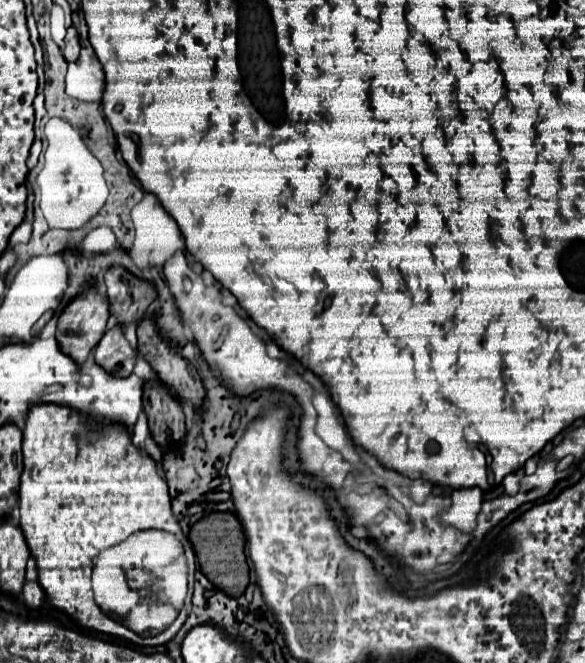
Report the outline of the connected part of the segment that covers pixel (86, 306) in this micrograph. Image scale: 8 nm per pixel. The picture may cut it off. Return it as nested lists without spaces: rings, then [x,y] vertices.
[[[91,288],[91,292],[83,292],[83,296],[77,296],[75,300],[71,300],[57,320],[57,342],[61,350],[69,354],[77,364],[83,364],[91,348],[101,340],[109,316],[111,314],[107,308],[107,298],[99,294],[97,288]]]

